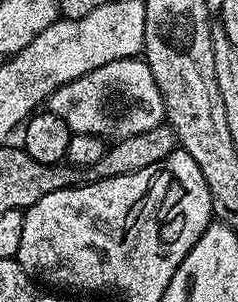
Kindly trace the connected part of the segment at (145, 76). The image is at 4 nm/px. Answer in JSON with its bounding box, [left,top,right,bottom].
[46,58,165,141]

